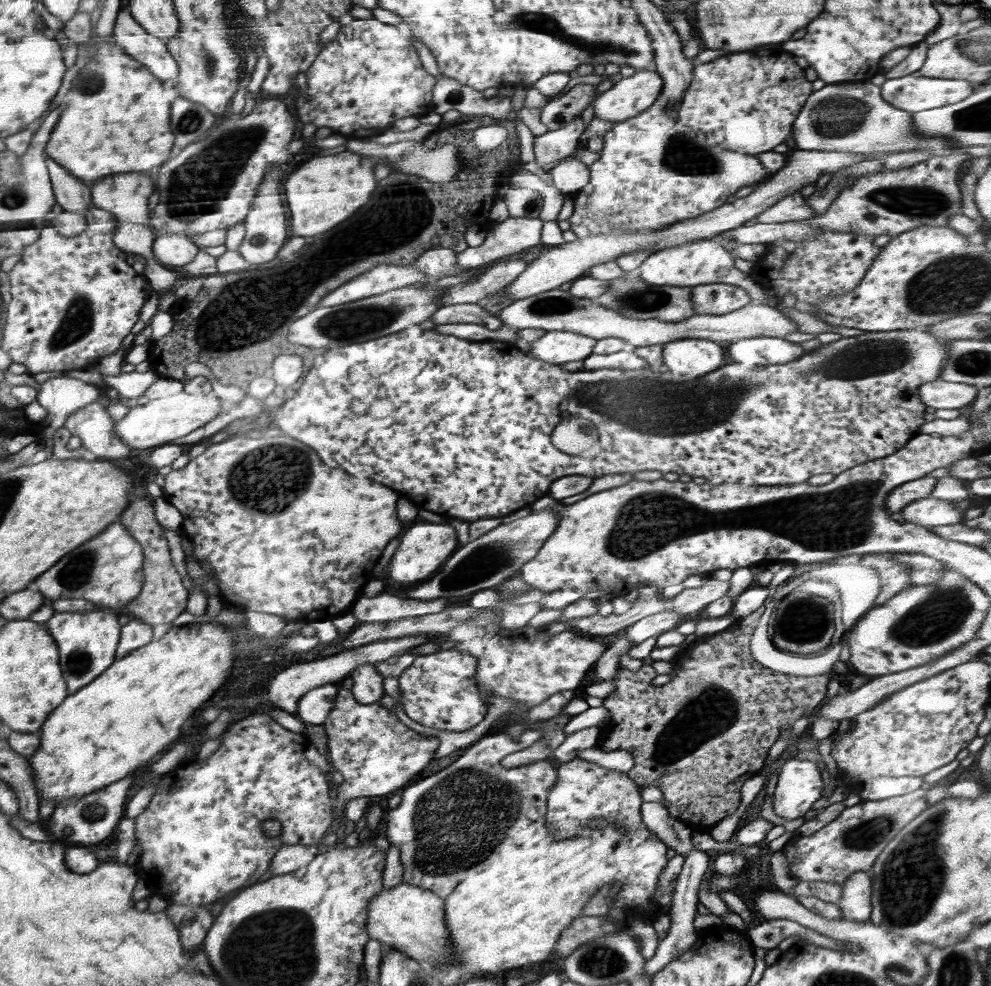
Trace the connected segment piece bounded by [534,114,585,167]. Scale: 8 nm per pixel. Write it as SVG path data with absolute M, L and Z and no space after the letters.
M579 114L562 129L548 131L534 137L534 155L539 166L558 162L578 149L580 136L585 131L584 121Z

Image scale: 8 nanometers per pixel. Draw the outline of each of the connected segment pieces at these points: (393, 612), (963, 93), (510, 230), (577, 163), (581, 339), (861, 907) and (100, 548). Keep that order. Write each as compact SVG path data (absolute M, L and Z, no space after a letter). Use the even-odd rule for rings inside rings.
M382 592L374 597L359 596L350 607L350 612L359 624L388 624L404 618L413 618L442 612L451 606L447 598L434 600L414 600L413 598L398 598L388 592Z
M919 72L886 80L881 97L910 113L956 104L974 92L970 82L946 78L924 78Z
M509 216L488 231L484 242L478 247L466 246L457 254L459 268L478 268L490 262L518 257L541 240L545 224L538 218Z
M571 159L561 162L548 171L552 186L565 196L573 195L590 180L589 166L580 160Z
M568 330L546 331L542 337L530 343L534 358L553 365L584 360L593 353L594 344L594 338Z
M867 871L851 874L842 886L842 896L837 905L841 908L841 914L848 913L844 919L856 922L870 920L872 881Z
M118 520L114 526L110 526L110 530L74 550L74 554L66 554L66 558L62 558L62 562L58 562L50 574L42 574L42 578L38 578L34 584L46 598L54 601L58 601L58 598L90 600L101 606L120 609L124 614L127 604L142 590L143 562L142 546Z

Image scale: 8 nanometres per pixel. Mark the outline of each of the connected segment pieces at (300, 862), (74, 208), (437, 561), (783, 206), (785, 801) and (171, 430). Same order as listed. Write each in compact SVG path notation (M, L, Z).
M283 846L266 865L267 877L277 877L278 875L288 874L307 866L311 859L316 855L312 846Z
M47 157L47 169L51 178L54 194L62 210L68 212L84 213L93 204L91 186L70 174L60 163Z
M434 522L414 524L402 536L400 546L390 560L390 578L394 582L404 582L404 584L410 584L410 582L416 584L418 580L421 582L422 578L430 579L430 574L438 571L454 550L456 550L456 532L452 526L434 524Z
M800 192L785 196L774 206L756 216L758 223L772 224L794 220L806 220L815 216L815 210L805 204L805 198Z
M792 757L781 767L773 794L773 810L784 820L803 817L822 797L821 772L810 759Z
M212 373L210 382L212 391L206 394L188 394L182 391L175 395L149 400L144 406L137 405L118 423L115 422L116 436L119 436L130 448L152 448L152 446L156 448L160 444L186 436L196 428L202 428L210 420L214 420L216 416L228 410L232 404L242 401L242 396L246 395L246 391L239 386L218 384Z

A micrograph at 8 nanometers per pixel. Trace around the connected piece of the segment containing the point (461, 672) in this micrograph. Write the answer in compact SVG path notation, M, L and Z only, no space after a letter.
M454 648L415 656L398 677L399 702L404 714L422 726L448 730L448 732L465 732L480 724L490 709L476 686L476 669L475 656Z

